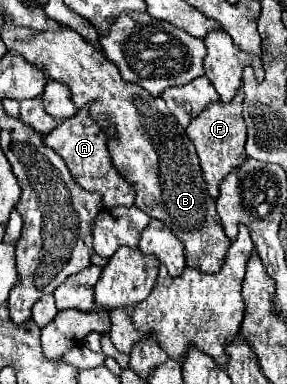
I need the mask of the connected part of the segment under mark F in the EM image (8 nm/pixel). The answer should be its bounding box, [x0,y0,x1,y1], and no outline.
[186,90,248,200]

